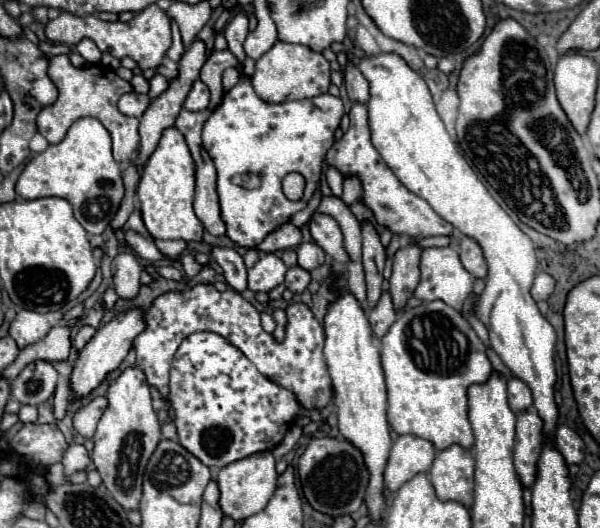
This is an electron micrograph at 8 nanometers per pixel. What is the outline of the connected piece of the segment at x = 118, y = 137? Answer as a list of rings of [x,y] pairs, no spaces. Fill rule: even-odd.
[[[55,55],[49,61],[49,79],[55,83],[55,87],[59,89],[59,97],[53,105],[47,105],[41,109],[41,113],[37,115],[37,129],[39,133],[49,141],[49,143],[59,143],[67,129],[81,117],[95,117],[103,123],[103,127],[111,133],[113,139],[113,159],[117,163],[129,163],[133,159],[133,153],[139,147],[139,133],[137,133],[137,125],[139,121],[133,117],[123,115],[117,109],[117,101],[123,93],[133,91],[133,85],[125,79],[121,79],[113,69],[105,67],[105,65],[89,65],[83,69],[77,69],[71,65],[67,55]]]

